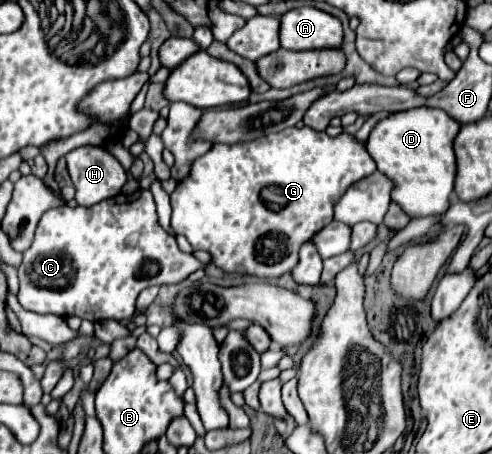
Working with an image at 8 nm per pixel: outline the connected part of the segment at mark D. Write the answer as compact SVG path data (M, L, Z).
M412 108L398 112L374 126L368 136L368 152L378 164L378 170L396 182L392 200L414 220L422 216L442 216L450 208L450 194L456 180L454 138L460 132L460 122L450 118L440 108Z

